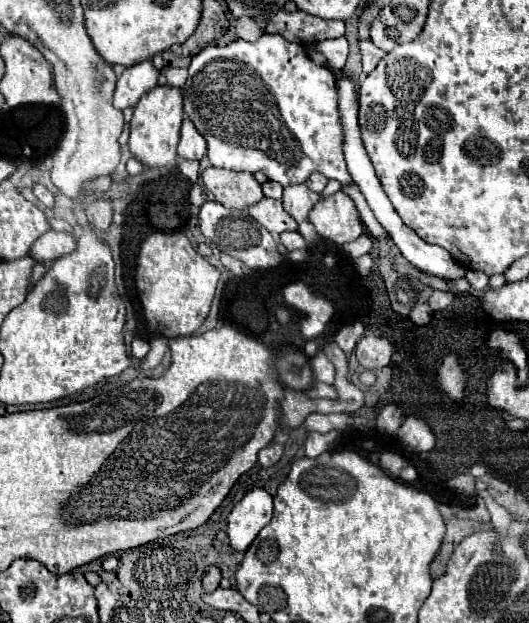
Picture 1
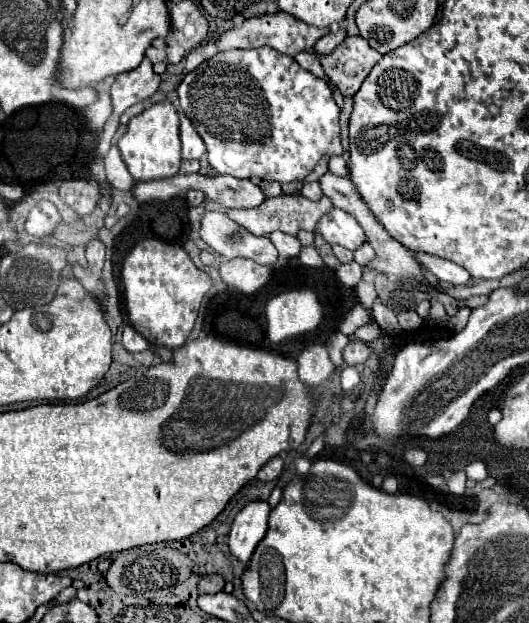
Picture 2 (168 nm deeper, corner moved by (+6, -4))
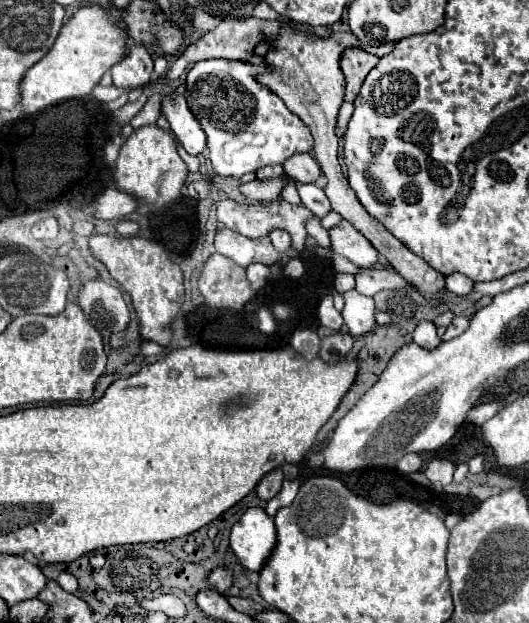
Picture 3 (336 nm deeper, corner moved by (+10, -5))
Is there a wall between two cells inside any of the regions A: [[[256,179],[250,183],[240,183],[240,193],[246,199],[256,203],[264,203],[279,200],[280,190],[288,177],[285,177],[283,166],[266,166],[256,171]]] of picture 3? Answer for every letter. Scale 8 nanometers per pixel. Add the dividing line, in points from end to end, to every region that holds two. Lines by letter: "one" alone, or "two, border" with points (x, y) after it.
A: two, border (284, 176), (275, 179), (257, 179)

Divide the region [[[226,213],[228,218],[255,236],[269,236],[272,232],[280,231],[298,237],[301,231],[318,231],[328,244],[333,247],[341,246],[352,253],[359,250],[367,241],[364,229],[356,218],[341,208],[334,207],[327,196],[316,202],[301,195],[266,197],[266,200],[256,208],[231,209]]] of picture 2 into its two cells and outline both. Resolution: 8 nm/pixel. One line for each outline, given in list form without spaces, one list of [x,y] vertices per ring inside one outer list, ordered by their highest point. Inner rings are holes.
[[[280,195],[266,197],[266,200],[260,206],[256,206],[256,208],[231,209],[226,211],[226,213],[228,218],[255,236],[269,236],[272,235],[272,232],[280,231],[298,237],[298,233],[301,231],[315,231],[315,227],[317,222],[320,221],[320,218],[323,218],[333,208],[334,204],[332,204],[327,196],[323,196],[320,201],[314,202],[301,195]]]
[[[334,207],[317,222],[315,231],[333,247],[342,247],[354,253],[367,241],[364,229],[348,212]]]

